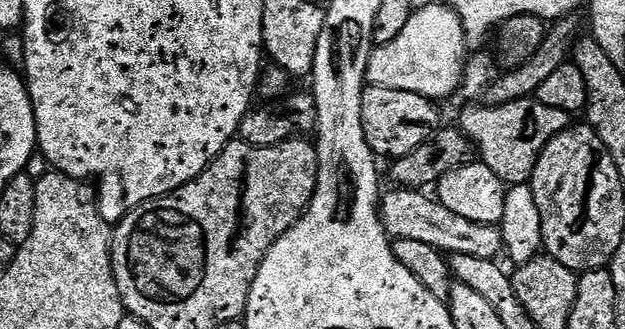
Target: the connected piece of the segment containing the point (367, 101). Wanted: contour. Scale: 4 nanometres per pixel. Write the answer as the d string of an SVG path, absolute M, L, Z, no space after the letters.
M372 85L364 88L361 103L361 123L365 127L365 139L376 158L394 159L417 151L440 128L439 109L430 97L422 97L413 91L393 91L389 87Z

